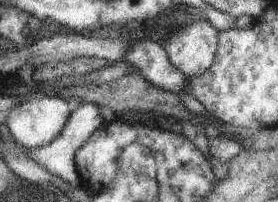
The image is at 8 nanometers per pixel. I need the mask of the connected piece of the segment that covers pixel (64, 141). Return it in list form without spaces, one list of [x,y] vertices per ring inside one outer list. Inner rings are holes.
[[[82,104],[78,106],[72,114],[68,117],[64,128],[60,131],[60,134],[49,142],[47,145],[39,148],[26,149],[22,147],[22,152],[34,160],[34,164],[44,168],[46,172],[50,172],[52,176],[61,178],[64,182],[68,182],[71,186],[79,185],[78,173],[74,168],[74,153],[80,145],[98,128],[98,124],[102,124],[102,116],[100,116],[100,108],[96,104]]]

